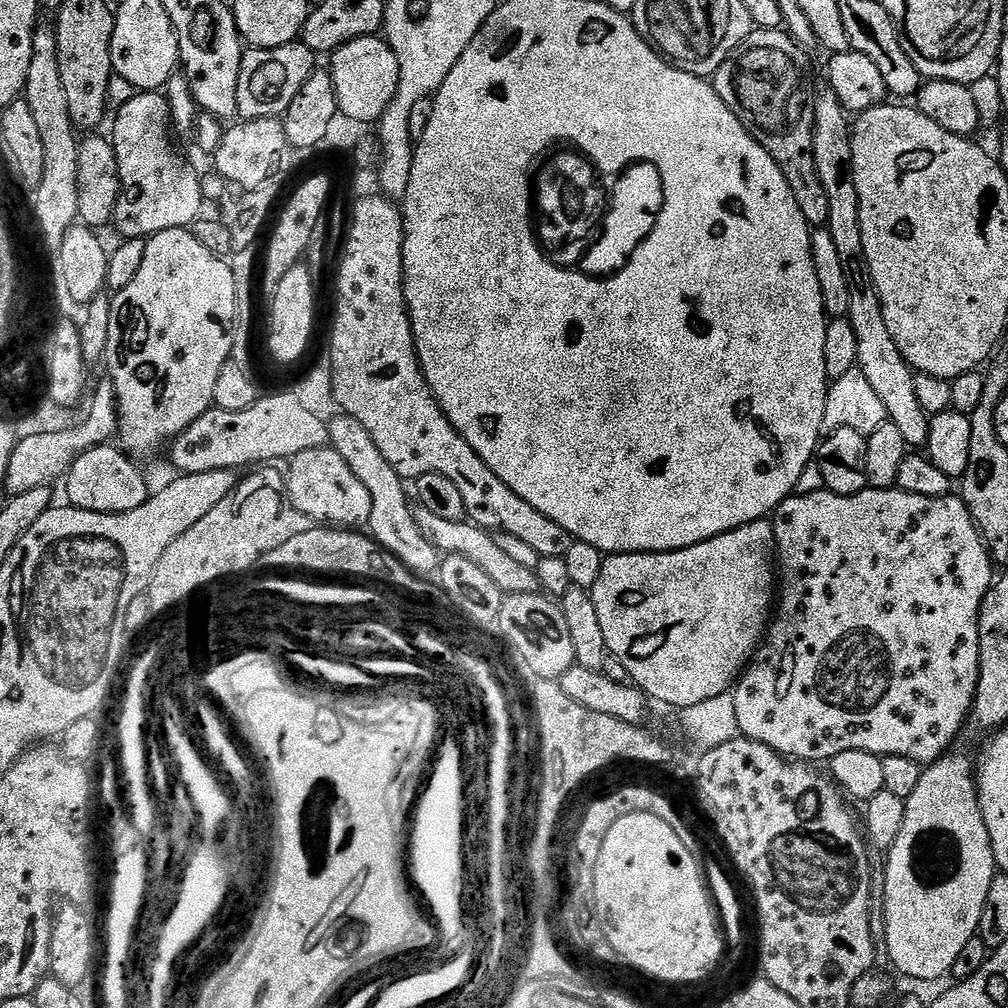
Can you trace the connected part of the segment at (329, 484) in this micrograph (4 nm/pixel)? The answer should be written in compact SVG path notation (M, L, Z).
M331 448L302 450L302 454L292 457L286 464L288 481L288 501L302 514L320 526L339 526L345 530L367 525L372 513L370 490L346 466L346 458Z

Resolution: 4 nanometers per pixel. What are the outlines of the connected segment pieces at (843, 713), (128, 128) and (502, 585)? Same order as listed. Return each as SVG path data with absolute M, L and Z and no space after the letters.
M865 488L864 491L853 496L839 496L833 492L823 490L812 494L795 494L787 496L782 503L776 507L772 529L776 535L776 551L778 553L778 607L774 612L774 619L766 633L766 639L761 643L757 653L752 657L747 668L744 669L738 683L734 688L734 707L738 714L738 726L740 735L748 737L750 740L757 740L766 746L770 746L774 751L780 753L785 758L791 758L796 762L816 762L812 760L824 760L830 762L834 754L842 754L846 750L866 750L870 754L878 757L901 756L917 760L922 766L933 764L953 747L956 735L960 732L964 720L969 719L972 702L976 699L976 687L980 681L980 611L982 602L986 594L992 589L994 583L994 565L992 556L988 548L984 545L984 539L980 537L980 531L970 518L970 510L965 506L963 499L959 495L949 494L942 498L922 498L918 494L906 494L896 488Z
M139 91L132 100L117 107L114 126L110 139L114 146L115 158L118 159L118 172L121 196L115 206L113 227L121 239L149 239L164 229L191 227L201 217L205 205L203 181L199 171L176 150L172 142L172 115L169 110L167 95L161 91Z
M417 507L414 512L414 524L419 532L428 539L441 554L461 555L468 558L488 575L504 593L505 596L517 596L527 592L539 593L541 591L538 582L538 574L534 568L520 564L515 558L507 556L506 553L498 547L495 535L489 532L487 528L479 528L478 525L459 520L458 522L446 522L438 518L431 510Z

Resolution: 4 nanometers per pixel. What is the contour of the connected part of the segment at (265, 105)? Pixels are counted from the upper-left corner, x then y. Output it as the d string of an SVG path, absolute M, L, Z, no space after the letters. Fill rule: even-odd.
M303 42L278 46L277 48L248 48L242 58L242 70L238 70L238 110L241 121L261 120L262 118L280 118L288 111L290 102L298 98L298 90L306 86L306 78L317 71L317 53L311 52Z

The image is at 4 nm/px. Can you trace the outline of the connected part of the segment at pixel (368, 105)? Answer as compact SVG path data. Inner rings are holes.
M374 35L351 40L331 53L330 60L340 112L358 122L371 124L379 121L380 116L390 106L399 86L398 58L387 39Z

